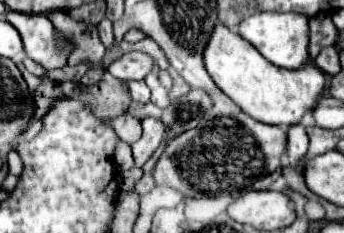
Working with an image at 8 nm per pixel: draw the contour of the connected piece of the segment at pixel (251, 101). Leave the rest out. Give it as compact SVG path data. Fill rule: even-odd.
M222 23L216 25L216 33L212 33L212 41L208 41L208 49L204 51L204 65L214 79L214 83L250 117L278 127L292 127L302 121L306 113L312 113L318 99L326 89L324 73L312 65L304 63L298 69L282 69L266 61L248 41L244 41L238 33L230 31Z

